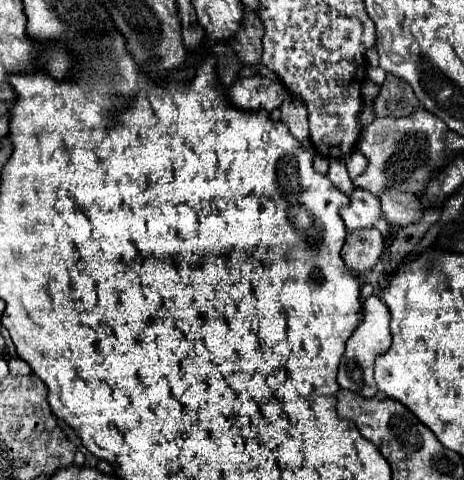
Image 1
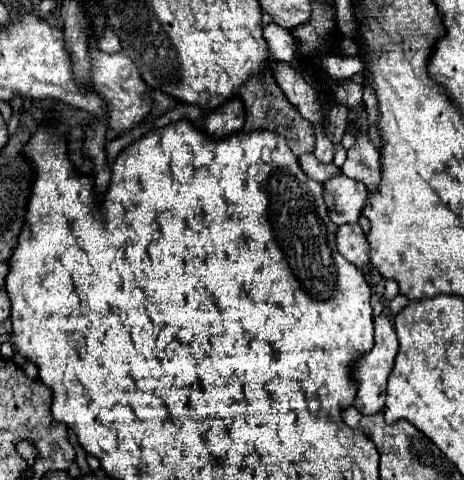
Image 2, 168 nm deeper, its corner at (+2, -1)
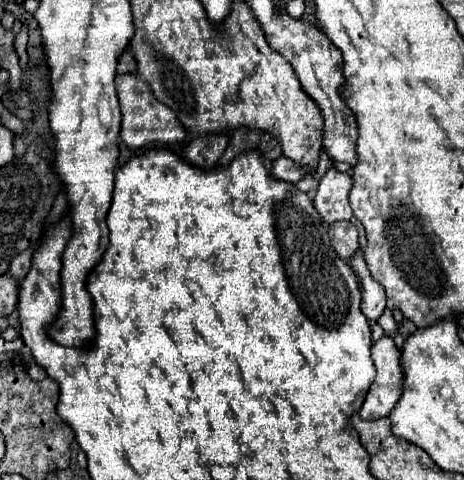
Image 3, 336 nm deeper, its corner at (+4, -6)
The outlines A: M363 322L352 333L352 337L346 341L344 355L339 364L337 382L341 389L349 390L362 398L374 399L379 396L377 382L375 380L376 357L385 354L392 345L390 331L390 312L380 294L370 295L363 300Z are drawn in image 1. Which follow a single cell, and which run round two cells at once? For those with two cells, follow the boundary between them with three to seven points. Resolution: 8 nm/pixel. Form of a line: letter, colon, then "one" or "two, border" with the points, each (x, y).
A: one

